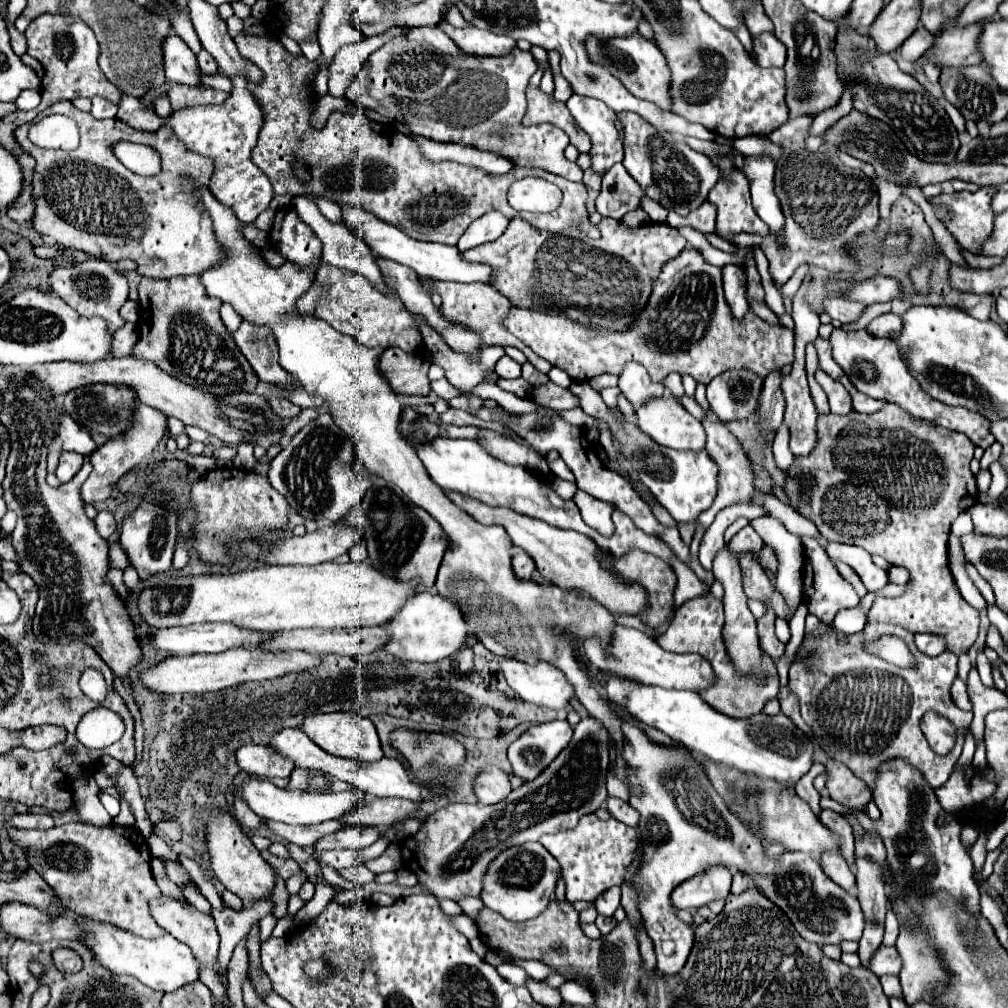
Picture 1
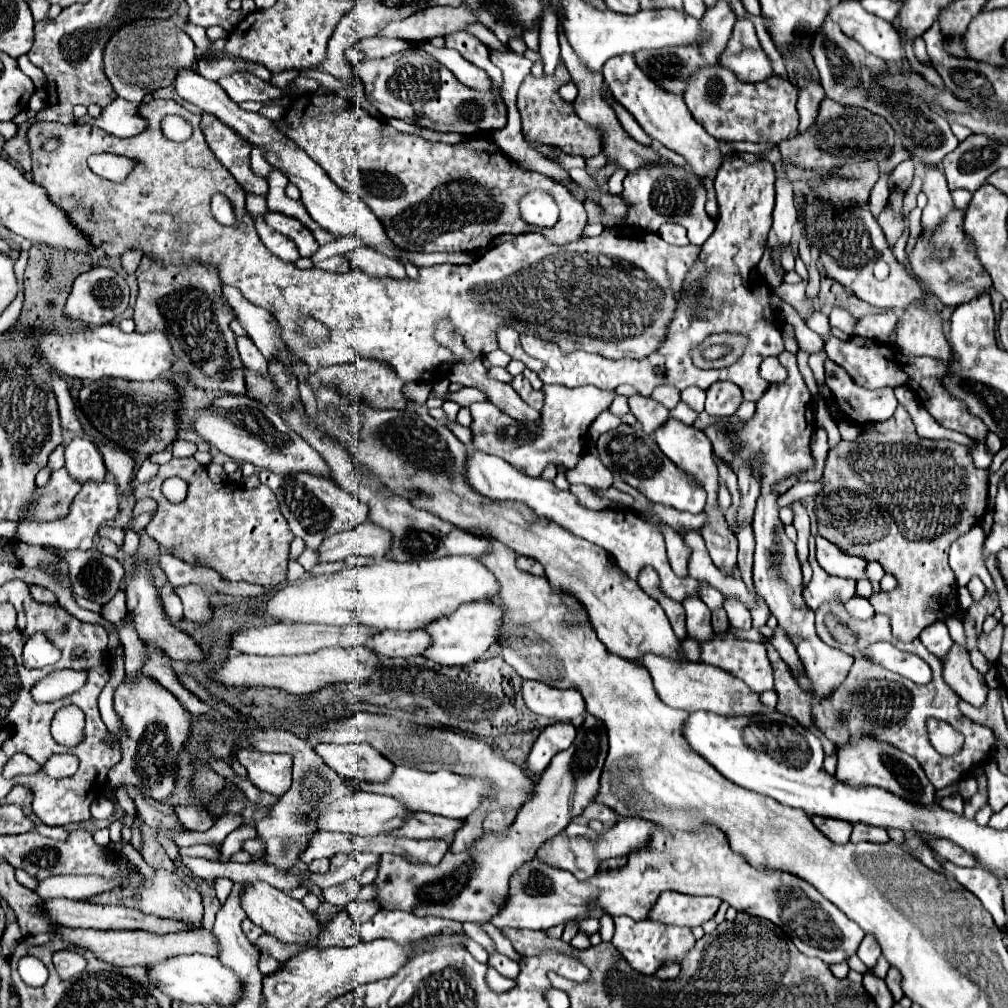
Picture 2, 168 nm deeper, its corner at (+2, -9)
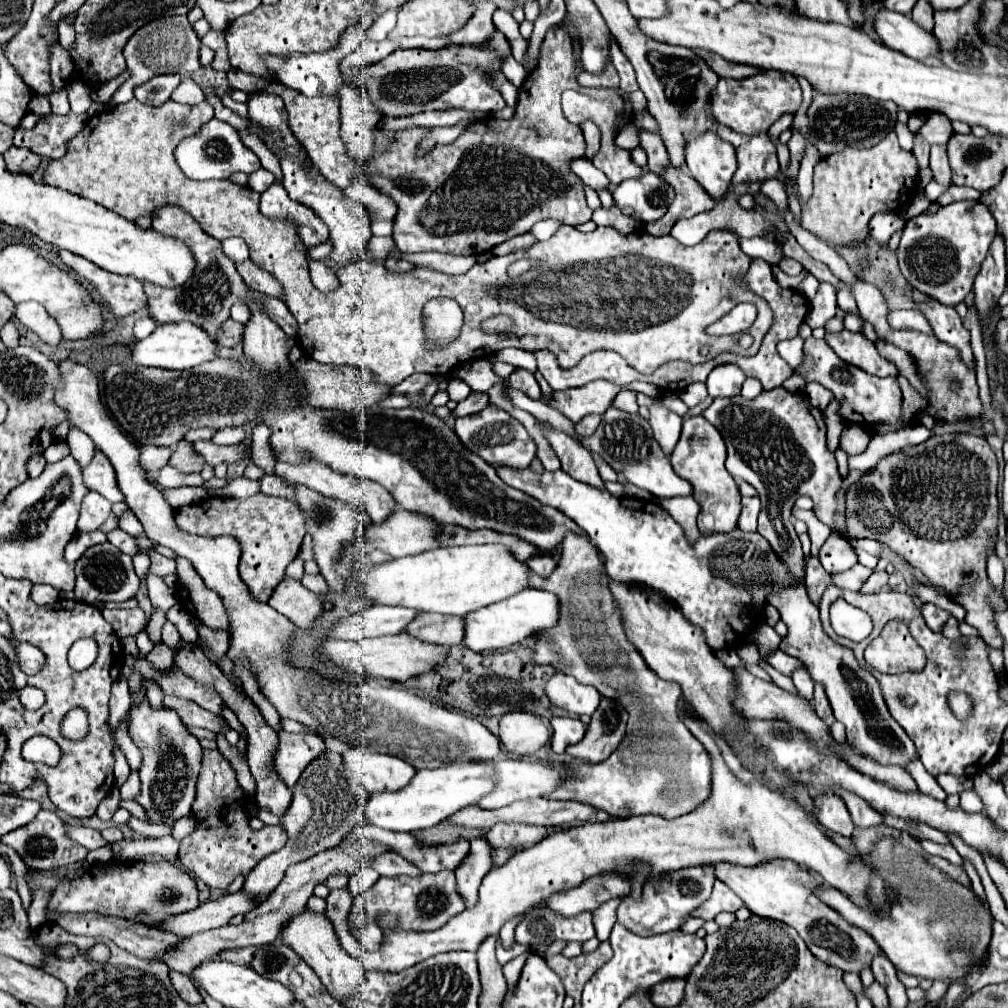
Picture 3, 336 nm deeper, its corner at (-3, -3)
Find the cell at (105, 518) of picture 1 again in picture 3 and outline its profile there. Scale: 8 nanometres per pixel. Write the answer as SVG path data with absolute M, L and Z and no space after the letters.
M114 528L112 532L108 532L108 540L110 540L116 548L120 548L122 552L126 552L126 554L130 554L130 556L142 552L142 550L138 548L136 536L130 536L130 534L126 534L124 530L120 530L120 528Z

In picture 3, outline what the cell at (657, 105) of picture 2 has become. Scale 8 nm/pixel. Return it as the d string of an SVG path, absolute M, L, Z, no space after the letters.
M716 132L690 138L686 144L686 164L694 180L714 200L722 200L730 188L730 180L736 170L734 148L720 140Z

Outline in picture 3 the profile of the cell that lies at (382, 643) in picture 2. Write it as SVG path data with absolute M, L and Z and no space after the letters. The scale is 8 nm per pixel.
M424 612L412 624L408 624L404 632L424 642L452 646L452 644L462 642L464 626L466 626L466 616L446 616L446 614Z

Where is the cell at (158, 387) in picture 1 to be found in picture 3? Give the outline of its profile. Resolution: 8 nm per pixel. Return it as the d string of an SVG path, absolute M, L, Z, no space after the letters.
M278 462L274 468L276 468L274 470L276 476L280 476L280 478L284 478L288 482L294 482L294 484L302 484L302 486L306 486L306 488L322 494L322 496L330 496L334 500L342 500L350 508L366 512L370 516L370 520L376 522L376 524L380 524L382 520L386 520L386 516L390 516L398 508L396 500L380 484L374 484L370 480L362 480L362 478L356 478L356 476L346 476L346 474L332 472L328 466L322 466L318 462L308 462L306 466L292 466L292 464Z

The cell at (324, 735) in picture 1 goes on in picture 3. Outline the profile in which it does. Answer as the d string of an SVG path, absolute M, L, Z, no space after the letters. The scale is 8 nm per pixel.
M358 746L348 748L342 754L342 758L346 768L360 780L360 784L368 790L368 794L404 788L416 774L414 766L396 756L370 754L368 750Z

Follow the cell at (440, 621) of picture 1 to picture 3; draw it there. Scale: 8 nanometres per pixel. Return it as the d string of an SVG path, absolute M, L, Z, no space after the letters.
M526 588L524 592L518 592L502 602L484 606L476 612L470 612L466 618L466 636L464 646L468 646L474 652L490 652L490 650L502 650L510 648L512 644L518 644L522 640L528 640L558 622L560 612L560 600L546 590Z

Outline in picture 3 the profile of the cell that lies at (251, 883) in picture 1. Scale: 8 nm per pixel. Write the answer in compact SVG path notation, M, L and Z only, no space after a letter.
M304 910L302 914L294 916L286 924L286 928L282 928L280 936L282 936L284 944L294 948L294 952L300 958L304 958L306 964L310 964L310 968L322 980L326 990L332 994L332 998L336 998L340 1002L340 1000L350 1000L350 998L360 996L360 986L362 986L362 976L364 976L362 962L342 950L336 934L324 914L312 914L308 910Z

